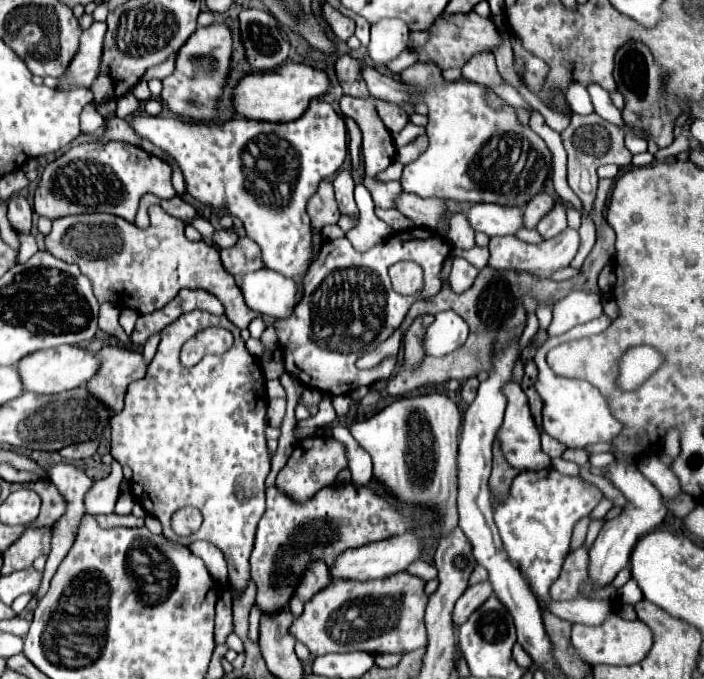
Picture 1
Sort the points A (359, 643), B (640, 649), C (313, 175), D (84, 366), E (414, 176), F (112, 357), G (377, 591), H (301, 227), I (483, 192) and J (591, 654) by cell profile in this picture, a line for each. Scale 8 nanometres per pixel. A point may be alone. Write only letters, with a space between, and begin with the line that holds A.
A G
B J
C H
D
E I
F

